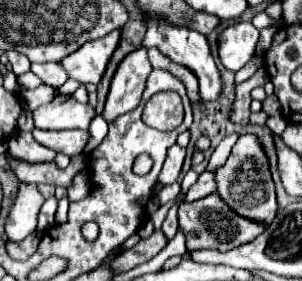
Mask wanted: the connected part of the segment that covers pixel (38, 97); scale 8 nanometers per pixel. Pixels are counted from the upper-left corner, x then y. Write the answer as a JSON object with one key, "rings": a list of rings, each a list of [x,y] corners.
{"rings":[[[39,86],[35,90],[23,90],[19,94],[19,98],[23,102],[23,108],[29,108],[29,110],[51,102],[55,96],[57,96],[57,90],[51,88],[51,86]]]}

